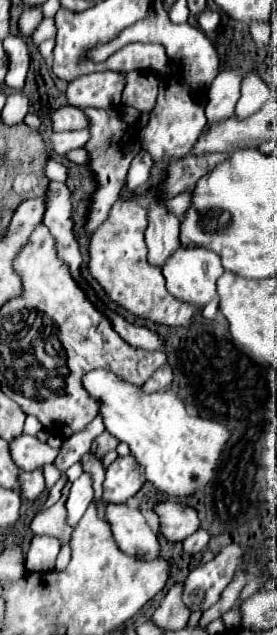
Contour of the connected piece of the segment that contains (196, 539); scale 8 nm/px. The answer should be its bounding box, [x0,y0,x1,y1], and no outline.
[183,529,209,555]

